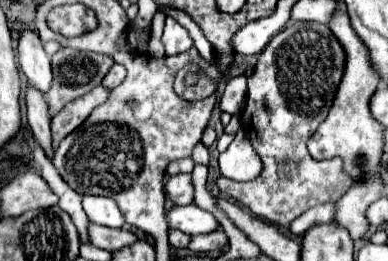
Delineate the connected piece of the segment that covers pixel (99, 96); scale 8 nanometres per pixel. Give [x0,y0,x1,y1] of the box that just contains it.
[51,85,109,149]

